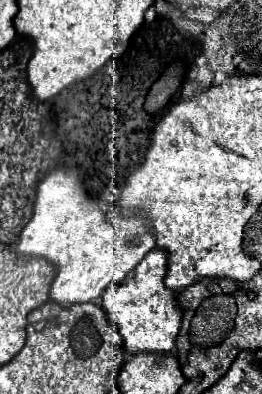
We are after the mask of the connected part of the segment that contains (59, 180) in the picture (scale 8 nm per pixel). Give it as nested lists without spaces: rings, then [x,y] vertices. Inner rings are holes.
[[[58,168],[58,170],[50,172],[38,186],[34,216],[24,226],[24,230],[20,232],[20,238],[18,238],[18,244],[16,244],[16,256],[20,260],[44,258],[56,268],[56,274],[54,274],[54,280],[52,280],[52,286],[50,286],[50,300],[58,302],[62,308],[72,308],[74,302],[78,302],[78,304],[98,302],[102,292],[106,290],[106,286],[110,286],[112,282],[124,280],[124,276],[156,246],[154,236],[150,234],[150,228],[144,220],[122,220],[122,218],[118,218],[118,220],[110,222],[106,218],[106,210],[108,208],[102,206],[100,200],[88,198],[76,170]]]

